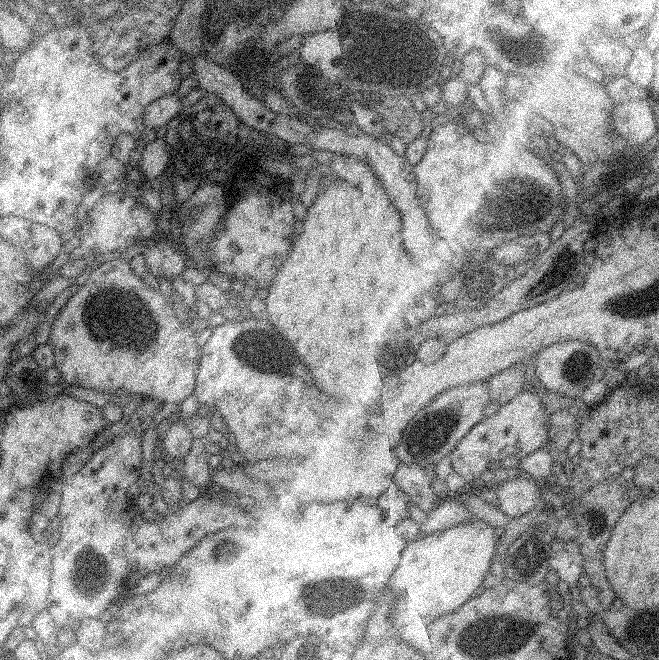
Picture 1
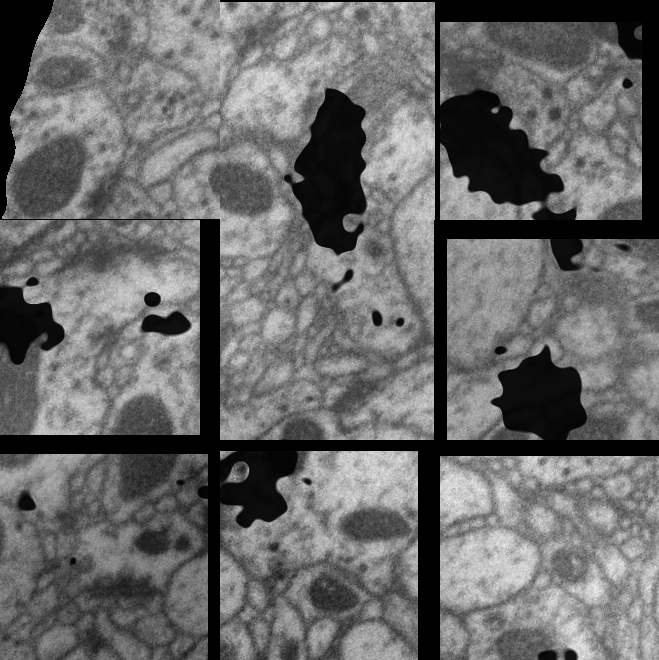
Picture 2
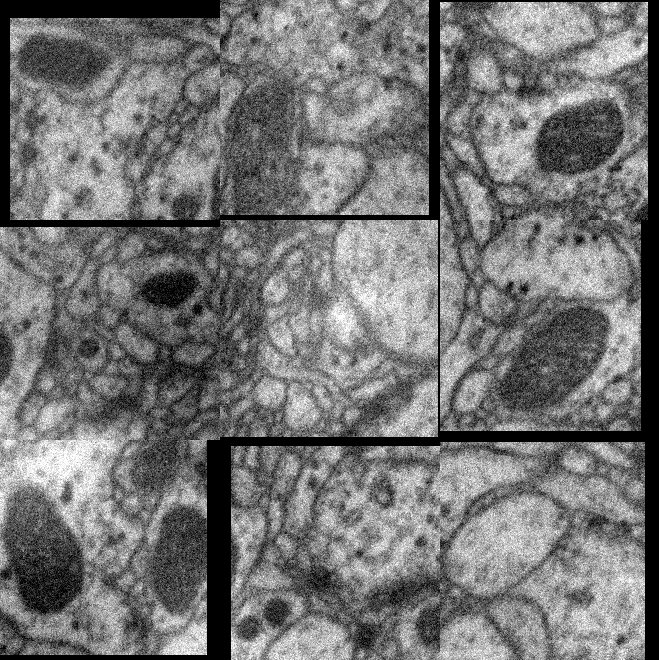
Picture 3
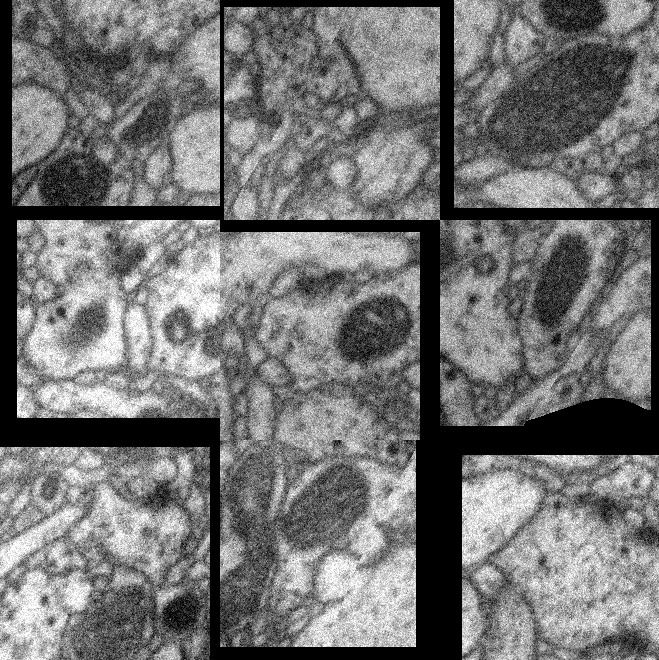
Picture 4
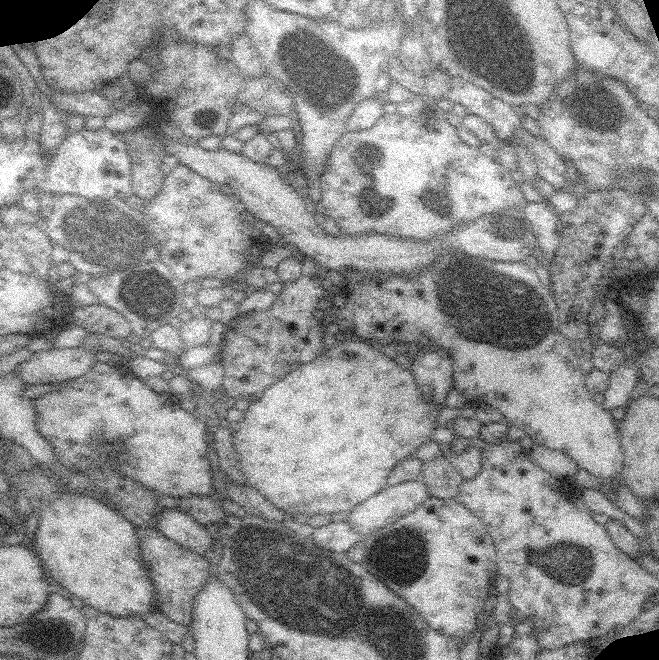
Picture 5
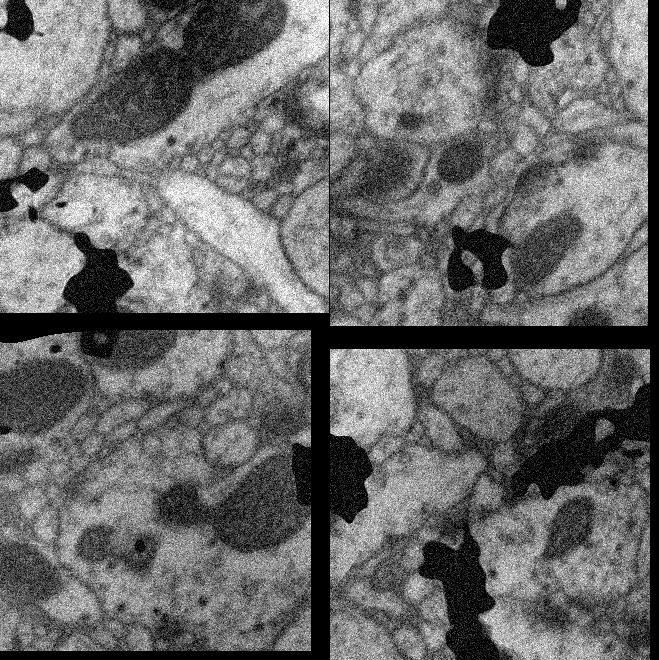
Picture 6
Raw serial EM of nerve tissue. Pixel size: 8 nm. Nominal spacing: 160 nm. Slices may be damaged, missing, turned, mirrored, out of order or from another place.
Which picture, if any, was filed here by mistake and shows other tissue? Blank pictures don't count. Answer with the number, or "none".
none

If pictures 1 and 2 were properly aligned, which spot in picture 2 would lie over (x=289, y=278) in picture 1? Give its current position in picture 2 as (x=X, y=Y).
(x=416, y=185)

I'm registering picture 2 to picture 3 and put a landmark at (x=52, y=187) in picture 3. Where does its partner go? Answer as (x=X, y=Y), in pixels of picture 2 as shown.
(x=159, y=37)

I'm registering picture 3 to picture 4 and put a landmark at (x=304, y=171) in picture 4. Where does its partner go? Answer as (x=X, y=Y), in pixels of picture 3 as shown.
(x=343, y=465)

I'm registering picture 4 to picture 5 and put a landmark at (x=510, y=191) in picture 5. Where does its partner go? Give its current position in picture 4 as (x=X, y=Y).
(x=228, y=441)

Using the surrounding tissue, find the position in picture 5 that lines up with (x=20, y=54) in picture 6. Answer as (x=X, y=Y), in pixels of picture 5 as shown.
(x=279, y=446)

